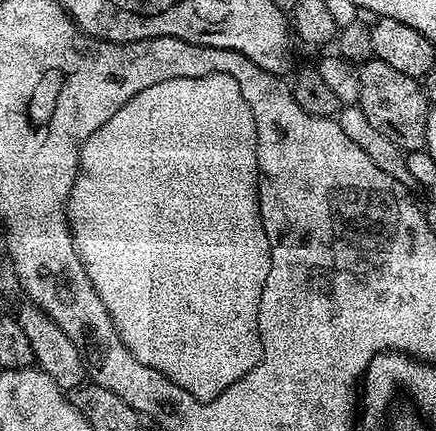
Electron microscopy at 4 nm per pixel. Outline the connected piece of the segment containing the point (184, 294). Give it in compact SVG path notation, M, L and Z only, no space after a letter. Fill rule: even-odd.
M213 73L212 75L202 75L196 79L193 77L168 79L149 85L147 89L141 89L141 93L137 93L129 102L121 105L121 109L117 109L117 113L113 113L113 117L109 117L109 121L105 121L105 125L101 125L101 129L97 129L83 142L83 148L79 154L79 172L67 198L67 224L71 226L71 236L75 242L77 257L81 261L93 289L97 291L97 297L103 302L121 341L127 346L129 353L133 353L133 357L137 357L137 361L141 361L141 365L149 365L151 369L157 369L157 373L161 373L165 377L169 377L169 381L181 385L181 389L185 389L185 393L206 401L225 393L225 389L229 389L234 383L241 381L241 377L245 377L259 364L263 356L263 342L259 336L259 306L261 305L261 289L265 289L265 277L269 277L271 250L269 249L269 237L265 233L259 212L259 134L253 113L241 93L241 85L237 81L233 81L233 77L229 77L225 73Z

